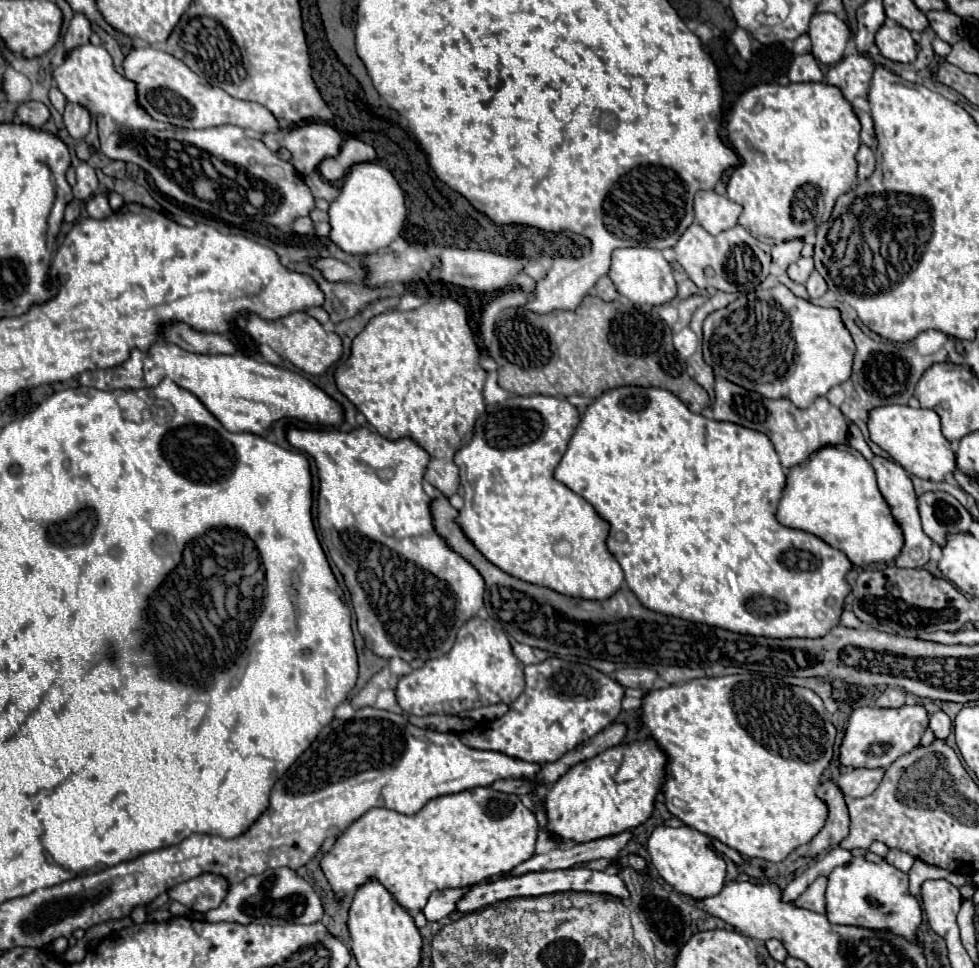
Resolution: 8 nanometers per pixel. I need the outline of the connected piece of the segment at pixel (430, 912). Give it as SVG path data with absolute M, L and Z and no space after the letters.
M467 888L447 890L447 892L433 892L421 912L425 914L425 918L429 922L441 920L455 910L455 900L459 900L459 896L463 896L463 892L467 892Z

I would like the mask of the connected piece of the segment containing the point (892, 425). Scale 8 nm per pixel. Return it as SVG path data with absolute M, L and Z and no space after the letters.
M899 404L879 406L869 410L867 428L871 440L881 450L885 450L897 464L901 464L907 474L941 482L947 474L955 470L955 454L951 452L947 438L941 434L939 416L933 410L899 406Z

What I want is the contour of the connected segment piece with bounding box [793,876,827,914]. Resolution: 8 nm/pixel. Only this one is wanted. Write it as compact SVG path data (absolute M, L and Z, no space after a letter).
M819 876L793 904L797 908L813 910L819 914L825 914L825 888L827 888L827 876Z

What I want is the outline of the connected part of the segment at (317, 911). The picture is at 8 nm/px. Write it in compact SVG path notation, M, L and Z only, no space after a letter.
M289 868L267 870L259 876L249 876L233 884L219 908L207 912L207 922L237 922L237 924L313 924L323 916L323 906L313 888Z

